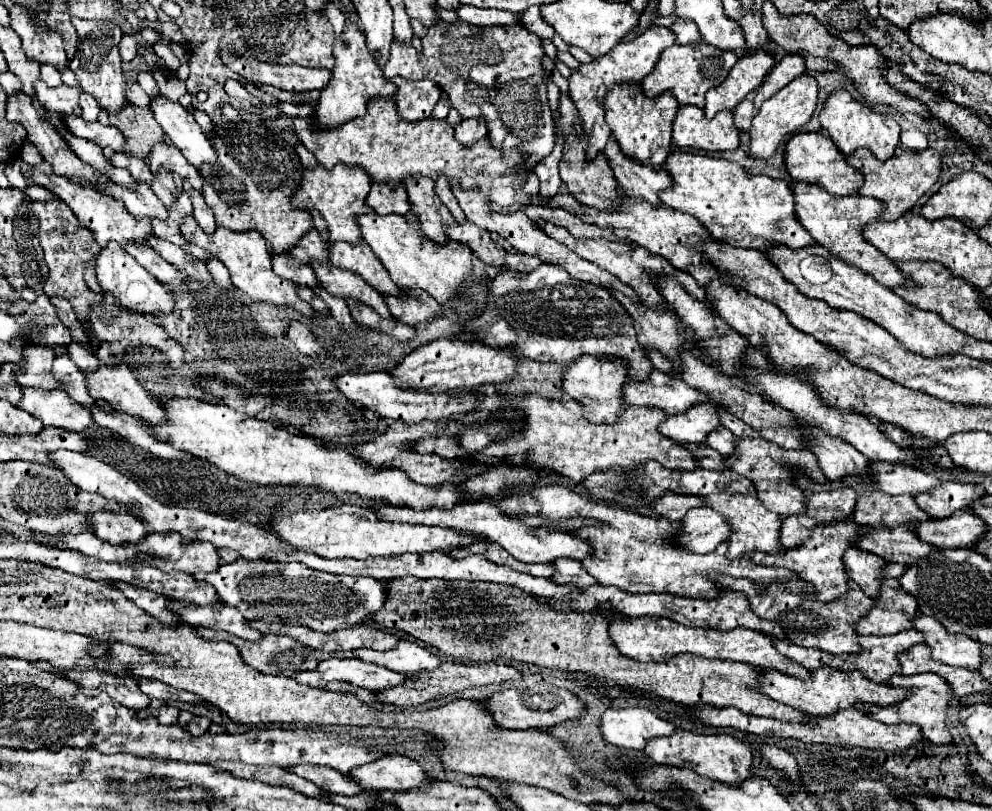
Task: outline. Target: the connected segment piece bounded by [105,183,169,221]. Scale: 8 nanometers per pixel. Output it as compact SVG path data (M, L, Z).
M139 183L137 191L129 191L129 189L121 189L119 185L109 185L105 189L107 195L119 199L125 209L137 219L141 221L143 217L151 217L151 219L161 219L165 221L167 219L167 209L163 207L163 203L157 199L157 195L149 189L149 185L145 183Z

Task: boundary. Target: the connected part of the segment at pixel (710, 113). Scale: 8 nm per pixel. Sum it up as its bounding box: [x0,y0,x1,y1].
[705,49,775,119]

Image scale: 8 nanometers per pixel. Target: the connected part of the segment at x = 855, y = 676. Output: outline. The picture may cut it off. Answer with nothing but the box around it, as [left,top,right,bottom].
[761,669,913,717]

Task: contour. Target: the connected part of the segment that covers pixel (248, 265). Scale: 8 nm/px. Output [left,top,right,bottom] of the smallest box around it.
[181,217,309,313]

